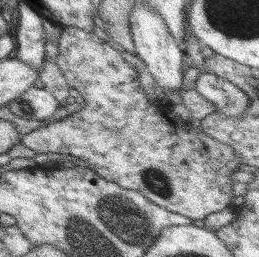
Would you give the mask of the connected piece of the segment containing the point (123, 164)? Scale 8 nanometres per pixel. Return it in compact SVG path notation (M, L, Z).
M71 26L61 27L56 46L59 53L54 64L67 85L77 91L81 109L21 135L20 143L25 148L36 152L38 159L44 159L47 153L80 158L98 177L127 190L138 190L154 205L191 220L201 220L229 206L233 197L230 191L233 181L229 175L238 171L242 162L227 145L209 138L202 130L193 131L192 122L175 116L169 103L160 106L150 104L139 87L136 69L121 57L118 48L103 42L92 32Z

